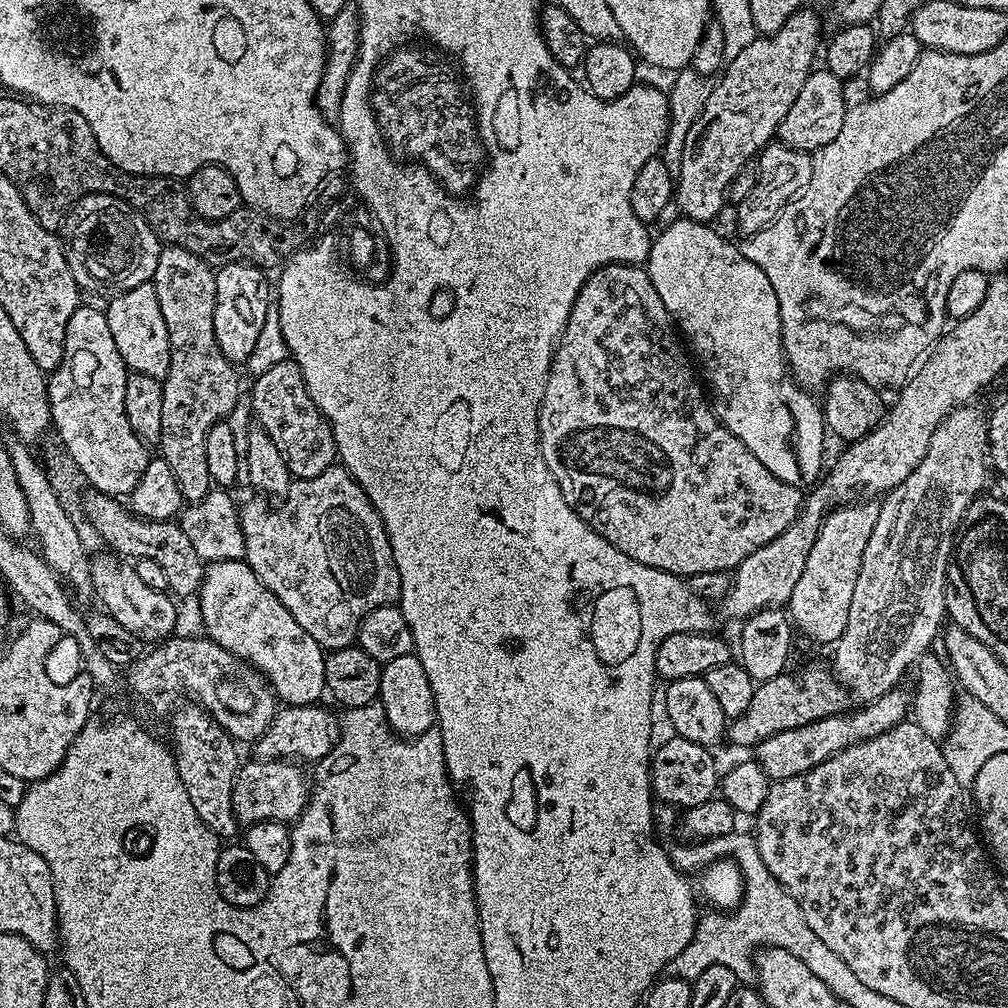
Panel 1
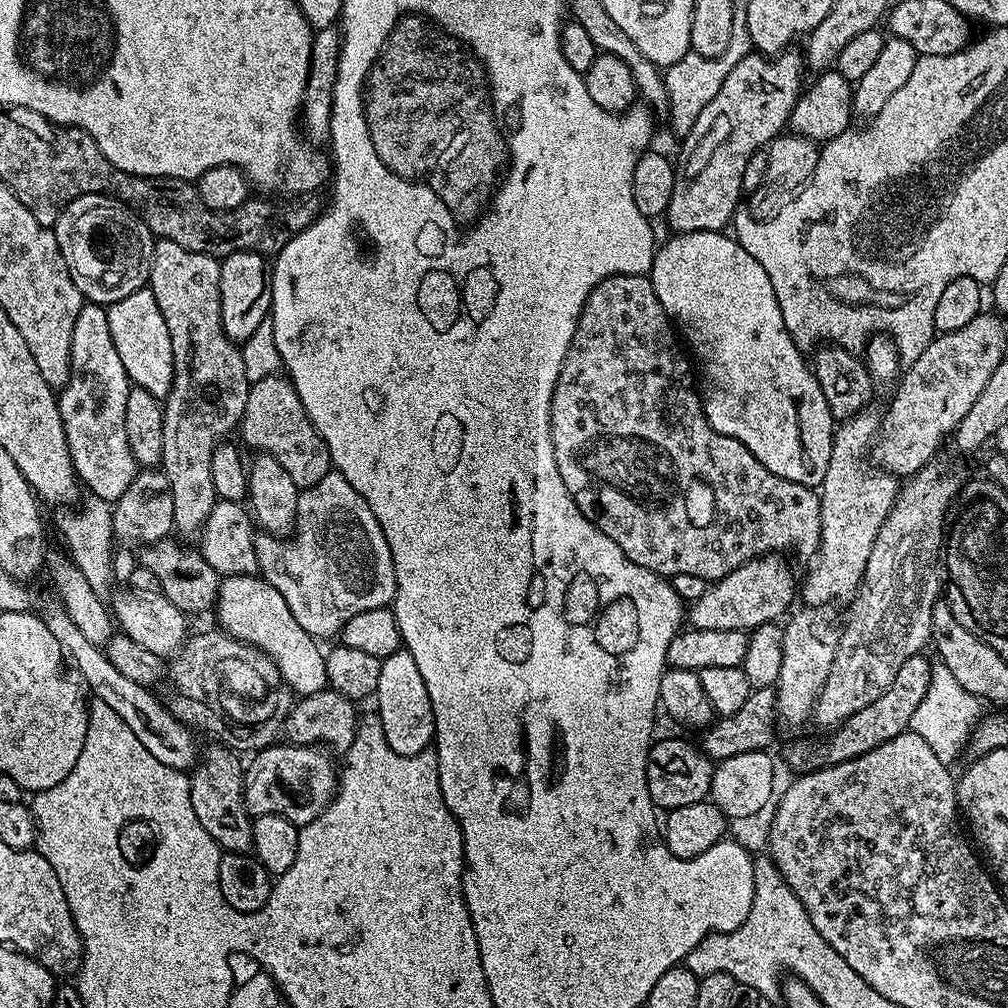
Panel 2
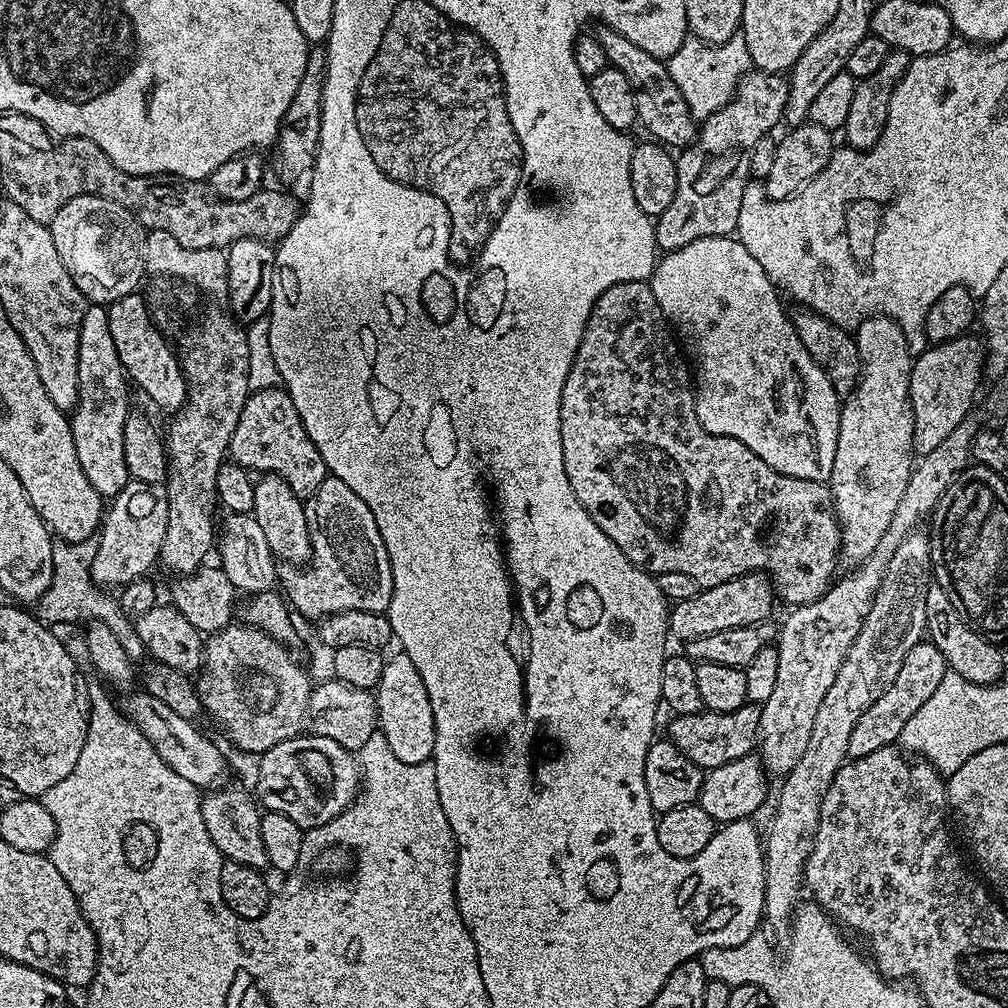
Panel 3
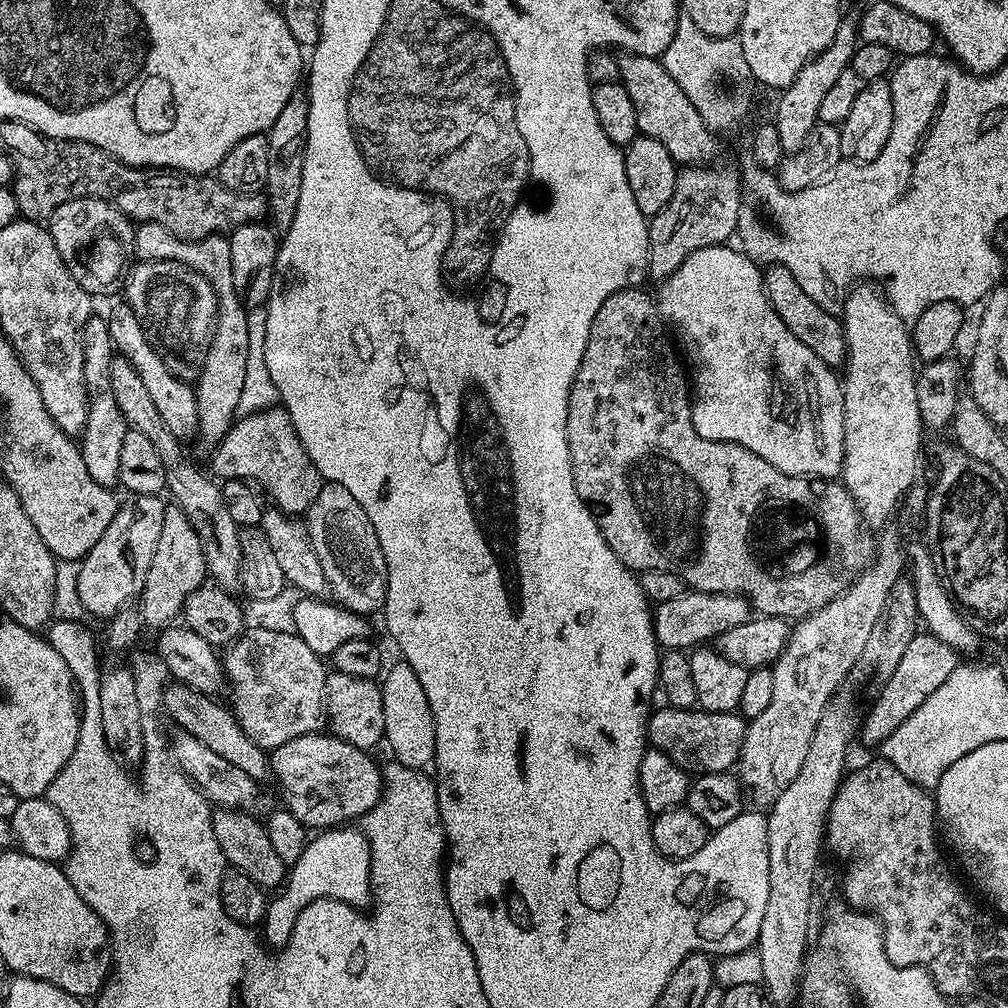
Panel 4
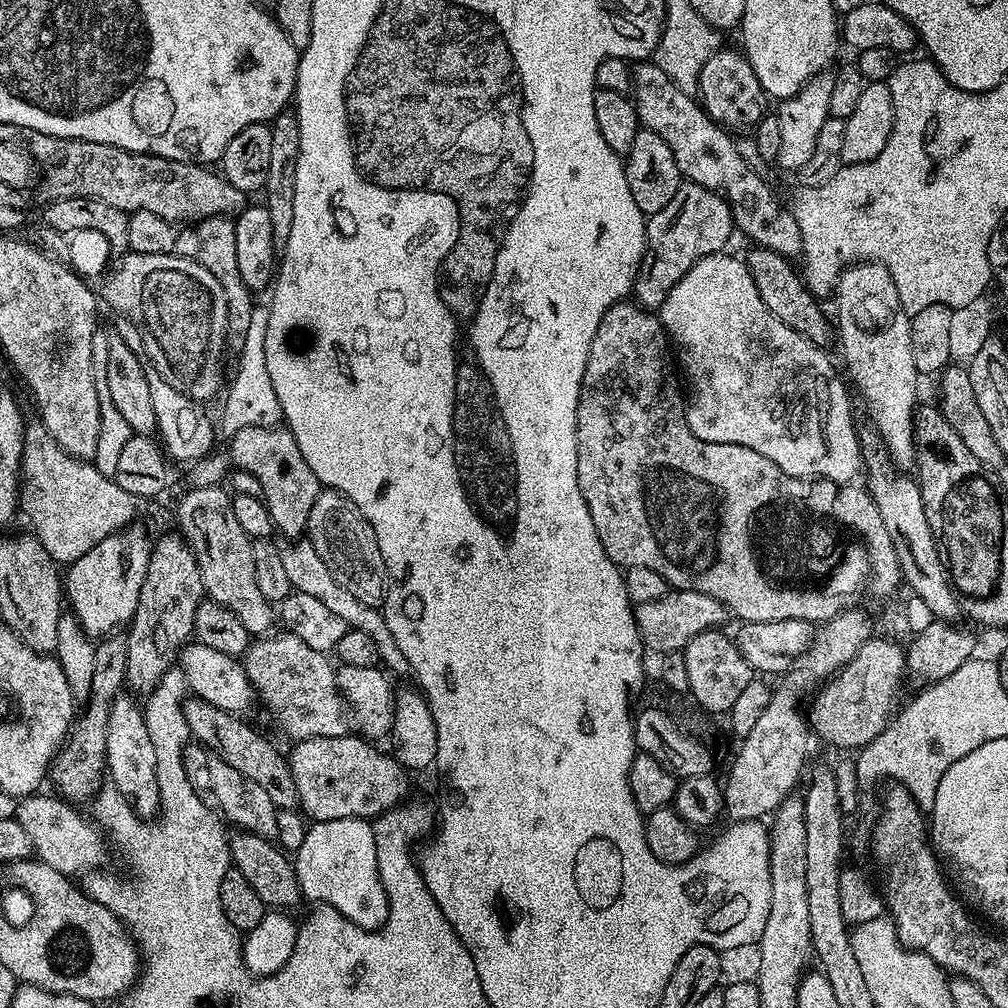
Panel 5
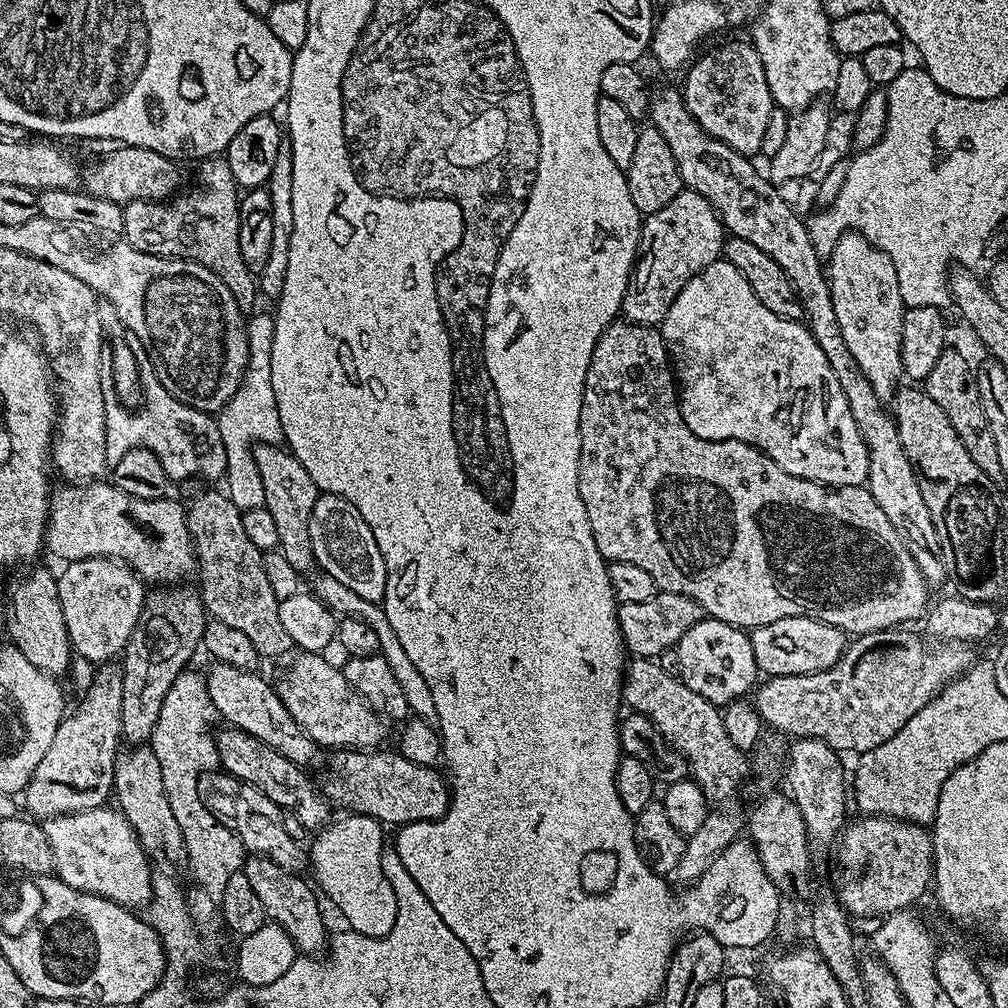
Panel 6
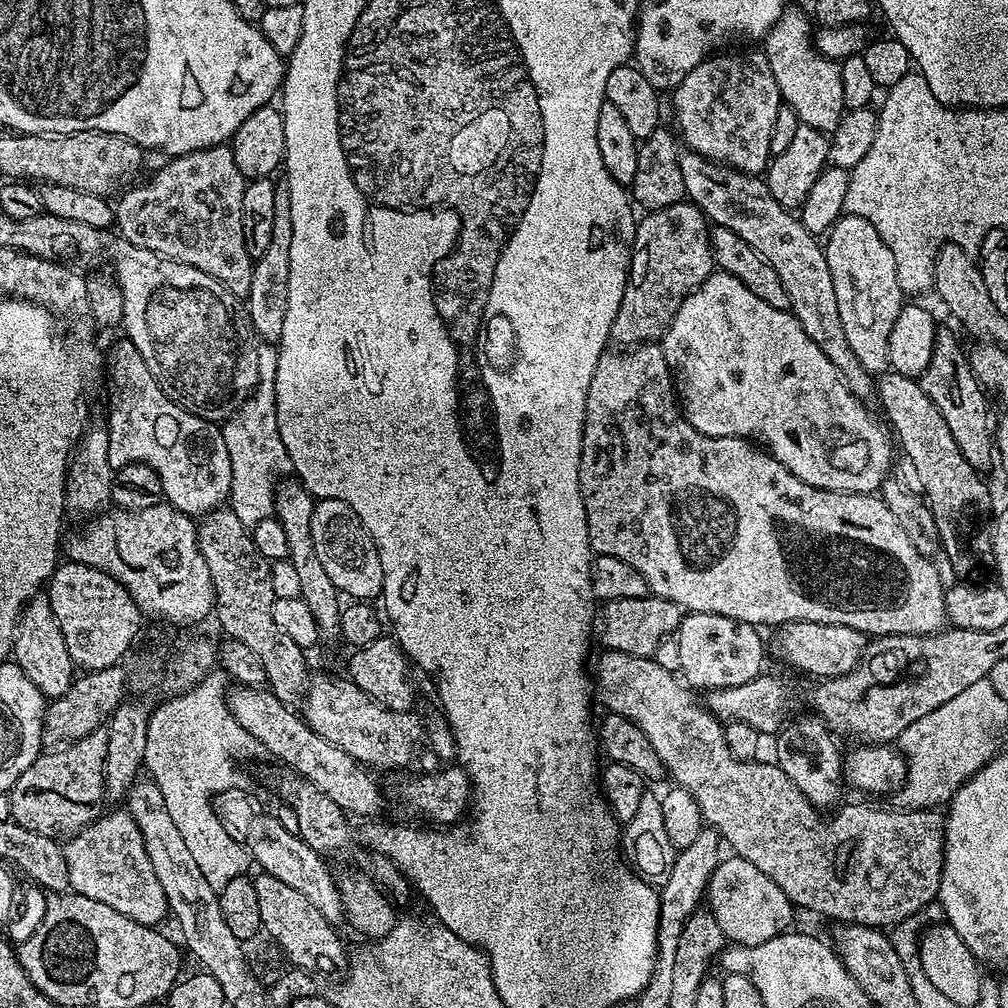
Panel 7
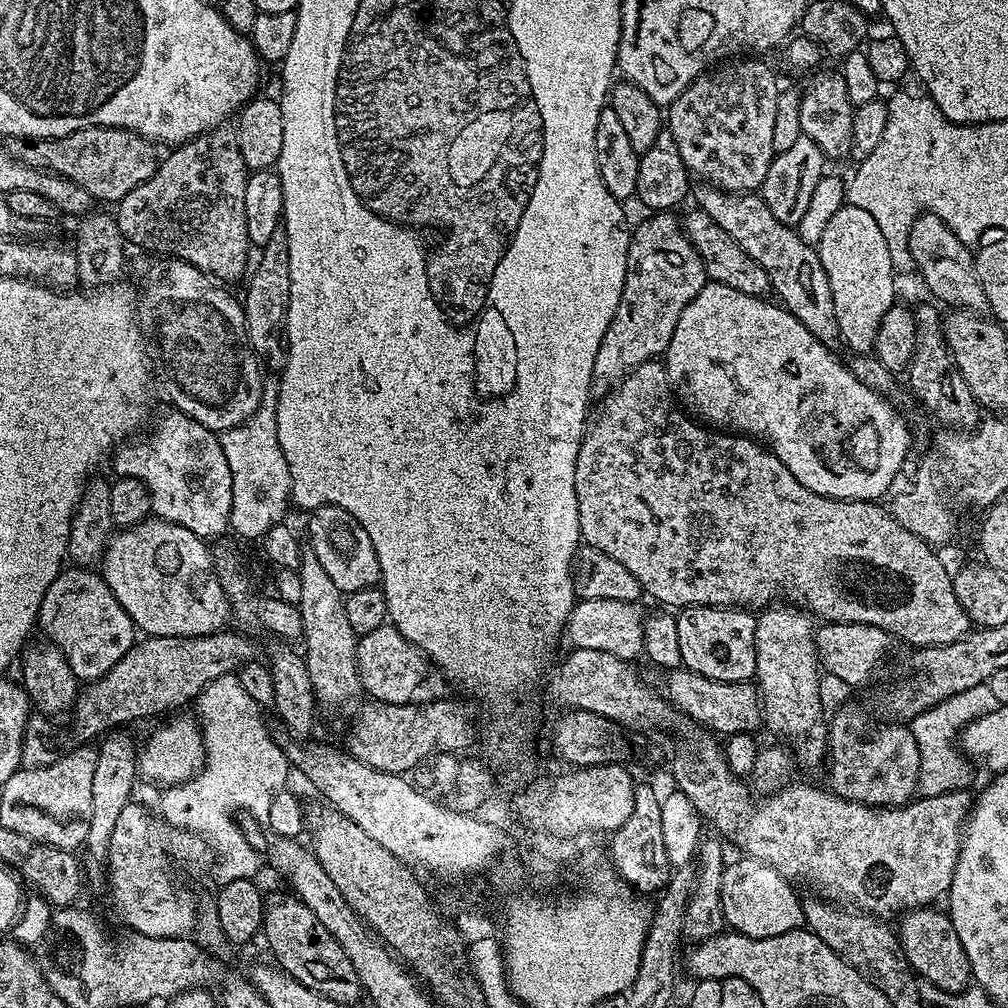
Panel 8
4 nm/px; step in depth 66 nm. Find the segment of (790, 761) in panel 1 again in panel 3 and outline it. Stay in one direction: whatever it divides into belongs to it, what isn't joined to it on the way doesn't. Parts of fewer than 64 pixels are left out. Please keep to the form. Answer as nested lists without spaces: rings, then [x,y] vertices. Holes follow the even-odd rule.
[[[931,642],[915,644],[910,654],[906,654],[902,670],[898,670],[894,682],[886,686],[882,698],[878,698],[878,702],[874,702],[862,718],[858,718],[858,726],[854,726],[854,731],[850,733],[849,757],[857,760],[866,754],[874,754],[874,750],[893,747],[899,741],[902,730],[906,730],[906,722],[910,722],[914,713],[930,699],[930,694],[938,690],[942,678],[949,671],[946,658],[942,658],[942,650],[938,650],[938,646]]]

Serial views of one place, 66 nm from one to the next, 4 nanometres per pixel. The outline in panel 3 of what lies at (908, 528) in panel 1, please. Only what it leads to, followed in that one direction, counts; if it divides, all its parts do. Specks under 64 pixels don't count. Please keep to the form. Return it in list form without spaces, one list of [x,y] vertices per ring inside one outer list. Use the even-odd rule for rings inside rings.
[[[923,531],[911,532],[908,537],[894,550],[894,558],[890,558],[890,564],[886,566],[886,574],[878,586],[878,590],[872,599],[870,610],[862,622],[862,630],[858,630],[858,638],[854,638],[854,646],[846,654],[842,662],[842,670],[838,670],[838,678],[826,690],[826,698],[822,698],[822,706],[818,706],[818,714],[814,718],[814,730],[810,734],[810,743],[802,758],[798,758],[798,766],[790,770],[783,777],[780,788],[780,797],[776,800],[776,813],[772,816],[772,825],[766,828],[766,847],[764,848],[764,920],[774,931],[780,932],[789,927],[790,921],[796,911],[797,904],[801,903],[802,889],[804,888],[804,867],[808,856],[812,852],[812,839],[816,833],[816,827],[820,821],[820,807],[822,798],[838,770],[849,759],[848,747],[850,746],[850,733],[854,726],[858,726],[858,718],[882,698],[886,686],[894,682],[898,670],[902,670],[902,662],[906,654],[915,644],[921,643],[925,635],[926,626],[926,590],[933,583],[934,565],[932,553],[934,544],[923,536]]]

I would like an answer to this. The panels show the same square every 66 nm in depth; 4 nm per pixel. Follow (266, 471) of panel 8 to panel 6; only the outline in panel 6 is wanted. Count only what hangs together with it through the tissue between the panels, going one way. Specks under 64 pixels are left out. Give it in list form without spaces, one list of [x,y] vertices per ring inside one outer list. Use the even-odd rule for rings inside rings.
[[[253,313],[246,324],[248,364],[243,382],[227,406],[217,413],[219,433],[226,449],[227,470],[224,475],[226,494],[241,511],[263,507],[265,486],[254,462],[252,449],[257,443],[275,444],[283,441],[277,398],[271,381],[270,354],[273,353],[275,317],[271,314]]]

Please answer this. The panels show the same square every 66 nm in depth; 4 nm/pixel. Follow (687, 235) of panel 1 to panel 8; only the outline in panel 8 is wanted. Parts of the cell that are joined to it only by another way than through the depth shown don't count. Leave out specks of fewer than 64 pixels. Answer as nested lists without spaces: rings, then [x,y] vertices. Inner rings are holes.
[[[709,282],[682,310],[682,318],[674,326],[674,338],[670,338],[666,367],[677,401],[697,421],[716,430],[755,438],[814,494],[835,500],[876,502],[895,482],[912,436],[907,422],[892,409],[893,401],[858,382],[851,367],[843,368],[832,355],[779,303]]]

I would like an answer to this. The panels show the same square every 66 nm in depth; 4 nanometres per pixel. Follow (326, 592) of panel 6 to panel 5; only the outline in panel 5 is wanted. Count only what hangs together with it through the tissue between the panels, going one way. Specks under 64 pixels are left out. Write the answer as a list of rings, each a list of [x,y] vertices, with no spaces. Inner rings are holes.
[[[301,538],[281,543],[279,550],[282,566],[285,567],[286,574],[289,576],[295,591],[318,598],[327,609],[338,614],[348,624],[349,629],[362,630],[362,634],[374,638],[374,646],[378,646],[380,664],[385,669],[391,670],[393,673],[395,673],[394,671],[405,673],[409,671],[406,654],[402,654],[402,650],[398,650],[398,642],[394,642],[394,634],[390,634],[390,626],[386,626],[383,611],[374,606],[366,606],[366,602],[358,602],[358,598],[354,598],[354,594],[350,594],[350,590],[343,588],[334,578],[334,574],[330,574],[326,562],[322,562],[318,550],[314,550],[311,539]]]

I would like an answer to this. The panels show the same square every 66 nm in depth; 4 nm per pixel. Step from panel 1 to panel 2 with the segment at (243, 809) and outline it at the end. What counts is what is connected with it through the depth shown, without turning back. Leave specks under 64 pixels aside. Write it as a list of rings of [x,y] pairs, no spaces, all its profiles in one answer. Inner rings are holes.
[[[277,742],[261,748],[251,757],[252,765],[249,763],[244,773],[244,804],[249,815],[255,818],[262,814],[278,814],[294,822],[299,828],[314,822],[314,818],[318,818],[328,809],[329,802],[336,795],[338,768],[337,765],[332,765],[331,758],[333,759],[323,747],[311,744]]]

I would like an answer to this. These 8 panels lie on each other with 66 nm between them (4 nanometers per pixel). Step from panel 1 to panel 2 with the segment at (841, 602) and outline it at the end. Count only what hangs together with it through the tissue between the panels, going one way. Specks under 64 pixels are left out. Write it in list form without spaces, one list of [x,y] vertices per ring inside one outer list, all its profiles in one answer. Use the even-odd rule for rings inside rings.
[[[873,410],[859,412],[843,421],[835,429],[830,450],[830,466],[826,466],[826,478],[821,482],[818,495],[820,498],[820,544],[816,548],[816,555],[811,561],[812,569],[808,577],[802,580],[802,600],[805,605],[813,608],[832,606],[835,600],[847,601],[855,597],[859,588],[866,562],[870,559],[870,550],[874,550],[874,538],[878,538],[878,530],[882,530],[882,522],[890,514],[890,510],[896,501],[898,491],[897,477],[891,472],[877,468],[870,459],[872,441],[876,439],[876,433],[880,431],[882,421],[881,413]]]

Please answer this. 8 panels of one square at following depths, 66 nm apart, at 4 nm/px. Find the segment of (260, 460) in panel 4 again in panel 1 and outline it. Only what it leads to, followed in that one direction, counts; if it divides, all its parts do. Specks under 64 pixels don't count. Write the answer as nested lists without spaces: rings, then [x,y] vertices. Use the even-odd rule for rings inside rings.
[[[287,358],[261,376],[255,377],[252,382],[252,412],[256,415],[255,423],[264,428],[266,434],[270,434],[270,439],[274,441],[274,446],[282,450],[282,458],[286,458],[286,466],[292,472],[293,477],[296,480],[309,480],[322,474],[322,470],[333,467],[338,460],[334,434],[330,430],[327,418],[314,404],[314,398],[310,398],[299,366]]]

